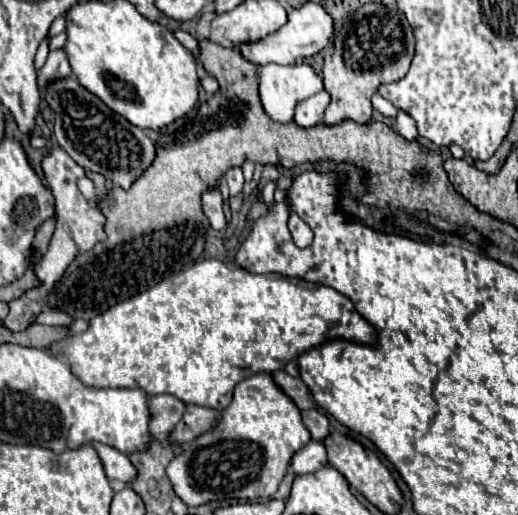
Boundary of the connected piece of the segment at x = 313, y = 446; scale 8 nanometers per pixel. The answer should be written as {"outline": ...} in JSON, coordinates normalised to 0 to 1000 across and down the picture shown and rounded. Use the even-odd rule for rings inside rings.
{"outline":[[[602,854],[598,862],[591,862],[583,874],[568,882],[560,905],[568,920],[598,920],[625,909],[629,901],[633,901],[633,885],[629,885],[625,862],[614,854]]]}

